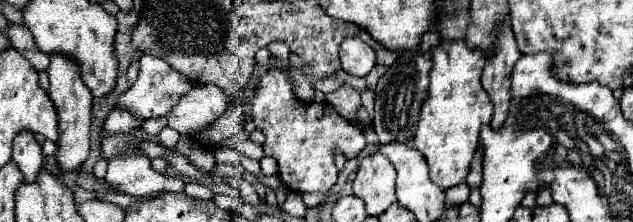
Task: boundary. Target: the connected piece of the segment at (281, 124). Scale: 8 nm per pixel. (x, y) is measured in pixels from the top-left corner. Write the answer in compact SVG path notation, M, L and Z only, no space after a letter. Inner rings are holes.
M269 70L261 78L249 114L267 138L263 144L265 156L273 156L277 160L279 176L293 192L329 192L339 174L333 162L333 150L338 148L347 159L351 159L357 157L367 144L361 130L339 116L331 104L297 100L289 78L281 70Z

